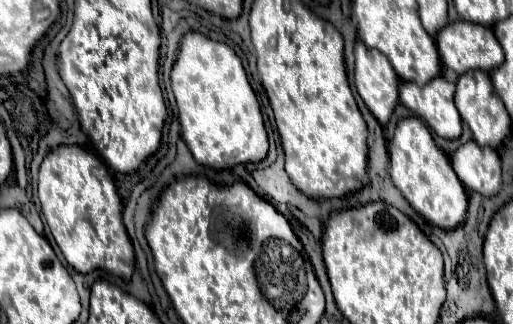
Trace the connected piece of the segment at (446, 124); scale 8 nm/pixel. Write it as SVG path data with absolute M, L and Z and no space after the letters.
M443 76L433 78L425 86L419 86L415 82L401 82L399 84L399 102L403 106L407 106L411 112L415 112L419 118L423 118L435 134L449 138L449 140L459 138L461 136L461 116L457 114L457 108L453 104L453 86L455 84Z

